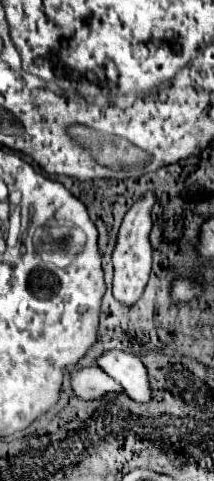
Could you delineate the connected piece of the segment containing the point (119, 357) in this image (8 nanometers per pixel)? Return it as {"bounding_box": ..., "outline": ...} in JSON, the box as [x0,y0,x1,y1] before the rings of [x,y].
{"bounding_box":[97,350,151,402],"outline":[[[105,350],[97,358],[97,364],[111,378],[115,378],[135,402],[149,402],[151,400],[147,372],[145,372],[145,366],[137,354],[131,354],[125,350]]]}

